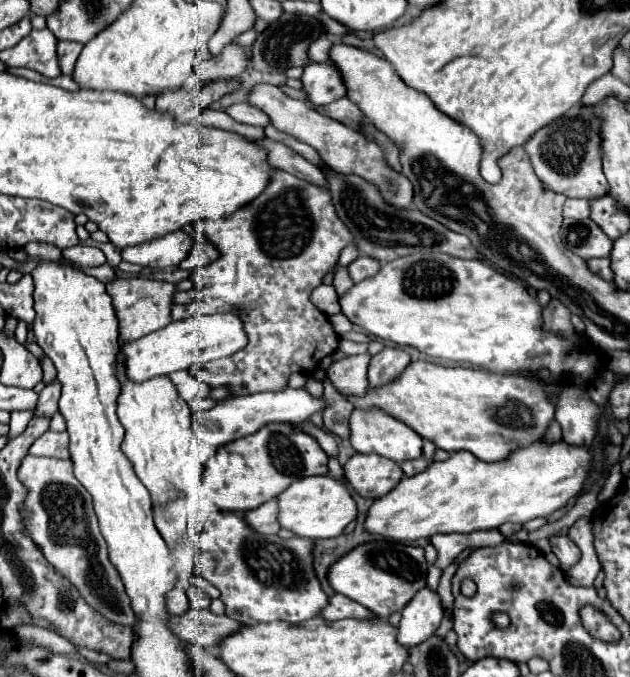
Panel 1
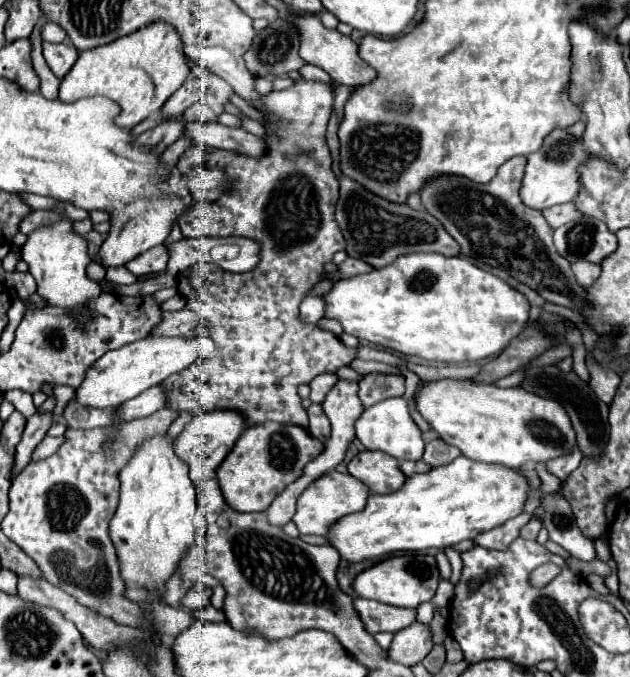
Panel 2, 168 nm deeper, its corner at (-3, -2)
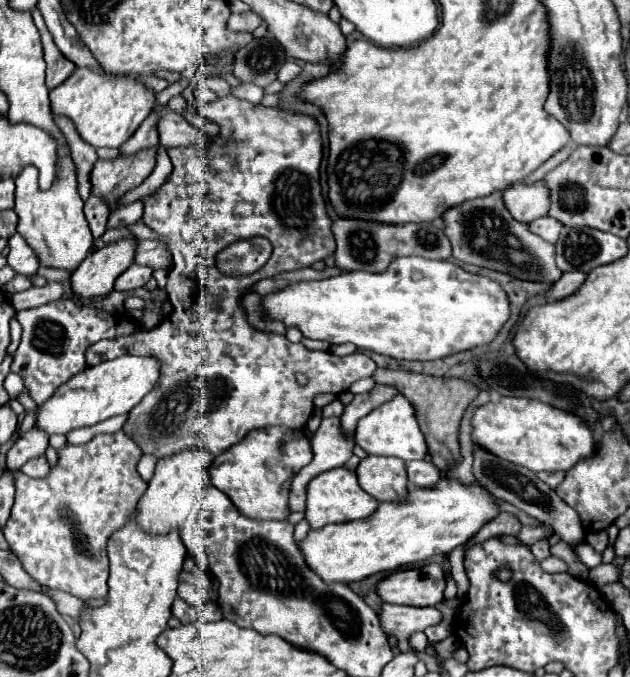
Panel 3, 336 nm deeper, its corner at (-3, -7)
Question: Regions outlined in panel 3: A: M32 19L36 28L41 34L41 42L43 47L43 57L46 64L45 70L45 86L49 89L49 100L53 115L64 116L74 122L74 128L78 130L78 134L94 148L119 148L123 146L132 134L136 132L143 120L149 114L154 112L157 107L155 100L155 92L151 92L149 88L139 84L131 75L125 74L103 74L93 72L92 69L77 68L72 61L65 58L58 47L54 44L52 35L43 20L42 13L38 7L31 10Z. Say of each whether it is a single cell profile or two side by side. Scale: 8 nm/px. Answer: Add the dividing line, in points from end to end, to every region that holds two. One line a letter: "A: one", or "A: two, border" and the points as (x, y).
A: two, border (76, 67), (62, 83), (49, 90)

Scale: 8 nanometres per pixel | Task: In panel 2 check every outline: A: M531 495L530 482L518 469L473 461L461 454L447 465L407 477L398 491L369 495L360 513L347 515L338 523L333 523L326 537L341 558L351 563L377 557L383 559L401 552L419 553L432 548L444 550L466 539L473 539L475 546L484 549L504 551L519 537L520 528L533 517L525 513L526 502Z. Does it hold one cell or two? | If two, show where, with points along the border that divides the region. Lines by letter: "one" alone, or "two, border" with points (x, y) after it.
A: two, border (524, 513), (521, 512), (499, 526), (478, 534), (473, 539)

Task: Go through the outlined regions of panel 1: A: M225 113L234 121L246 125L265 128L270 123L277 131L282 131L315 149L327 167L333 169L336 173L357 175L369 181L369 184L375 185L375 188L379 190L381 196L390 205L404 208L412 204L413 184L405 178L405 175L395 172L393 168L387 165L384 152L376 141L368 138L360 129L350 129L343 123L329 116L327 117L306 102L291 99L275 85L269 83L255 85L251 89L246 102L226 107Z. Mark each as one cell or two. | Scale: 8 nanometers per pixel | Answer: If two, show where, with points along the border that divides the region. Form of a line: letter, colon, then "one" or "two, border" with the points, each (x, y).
A: two, border (245, 102), (258, 108), (270, 122)

